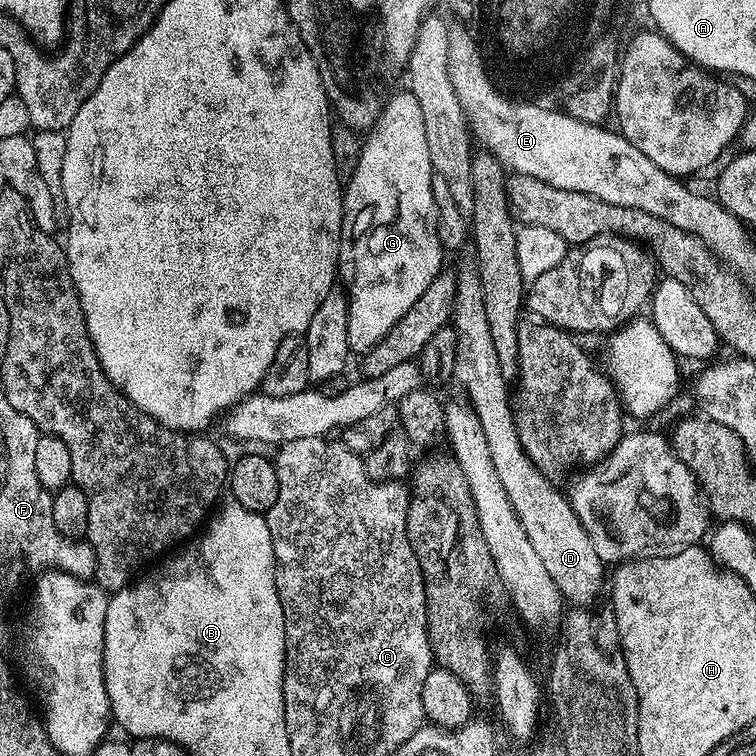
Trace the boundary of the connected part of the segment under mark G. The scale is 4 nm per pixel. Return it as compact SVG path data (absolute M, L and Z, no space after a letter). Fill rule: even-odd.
M404 90L404 92L394 93L390 98L387 97L384 100L384 108L380 111L379 118L362 141L361 158L359 158L356 168L350 173L352 181L349 184L347 181L346 187L343 189L344 221L340 231L340 266L338 269L339 279L342 282L344 279L345 286L343 285L343 287L346 289L348 298L348 325L346 326L348 346L353 353L357 352L357 354L370 351L374 346L378 346L378 342L382 342L386 338L386 334L390 334L394 325L412 309L414 302L418 302L418 298L422 298L422 294L426 294L430 282L434 282L436 275L445 267L444 259L446 259L445 250L440 245L440 239L436 233L436 207L434 206L434 190L432 189L434 173L430 162L430 149L426 146L426 126L422 123L422 110L418 106L418 98L414 98L412 91Z

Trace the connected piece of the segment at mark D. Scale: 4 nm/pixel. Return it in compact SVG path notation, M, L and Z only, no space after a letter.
M469 266L458 272L456 282L456 301L452 307L451 326L457 334L456 369L455 379L460 379L462 387L468 391L467 403L476 412L481 422L482 431L486 434L486 443L490 448L490 458L493 459L494 470L501 479L502 486L513 504L523 530L526 530L526 538L530 538L531 545L547 567L550 577L561 591L563 599L572 606L592 606L600 596L600 591L606 588L606 566L602 558L598 558L598 550L594 550L594 542L590 542L590 534L578 522L578 514L574 514L571 499L564 496L555 488L553 481L544 473L536 469L536 463L524 452L520 441L520 435L516 429L516 417L513 405L508 405L509 381L505 380L500 363L498 362L498 350L494 348L494 338L490 338L490 322L486 322L486 306L484 305L484 291L480 281L480 273L475 267Z

